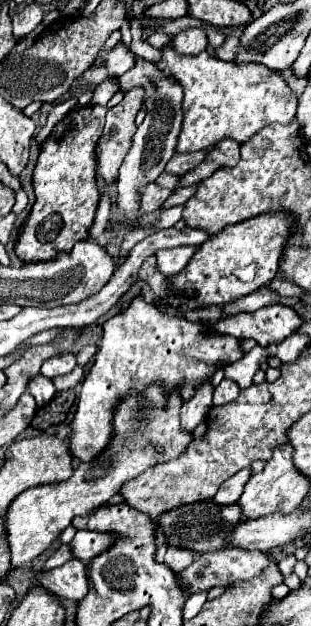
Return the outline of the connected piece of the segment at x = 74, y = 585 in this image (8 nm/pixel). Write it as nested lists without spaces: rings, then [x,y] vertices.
[[[71,558],[63,566],[47,570],[47,572],[45,570],[33,570],[33,572],[37,580],[43,584],[43,588],[59,598],[79,602],[89,590],[85,564],[77,558]]]

